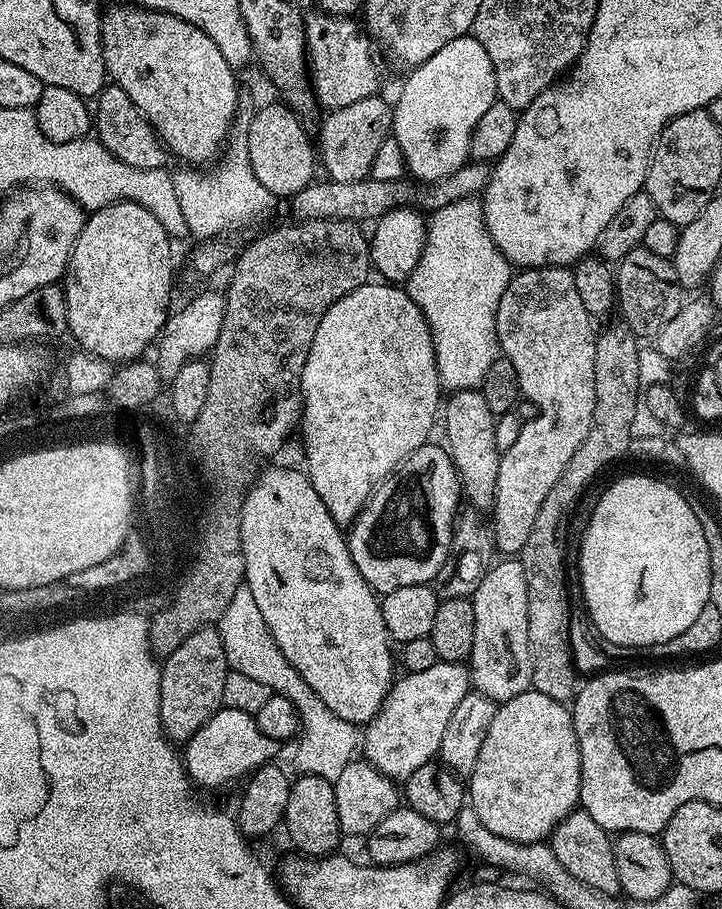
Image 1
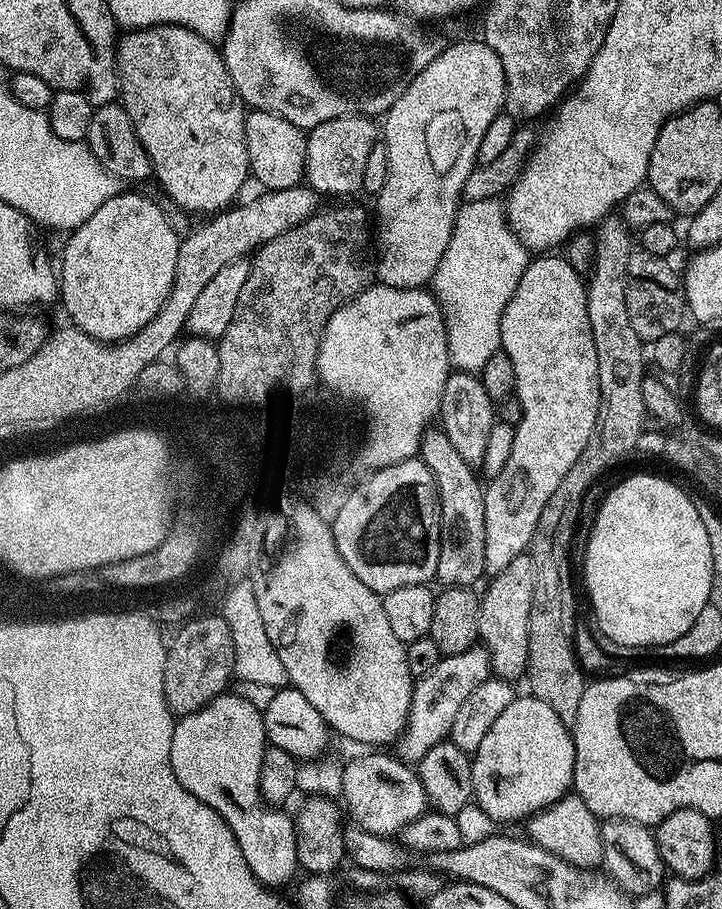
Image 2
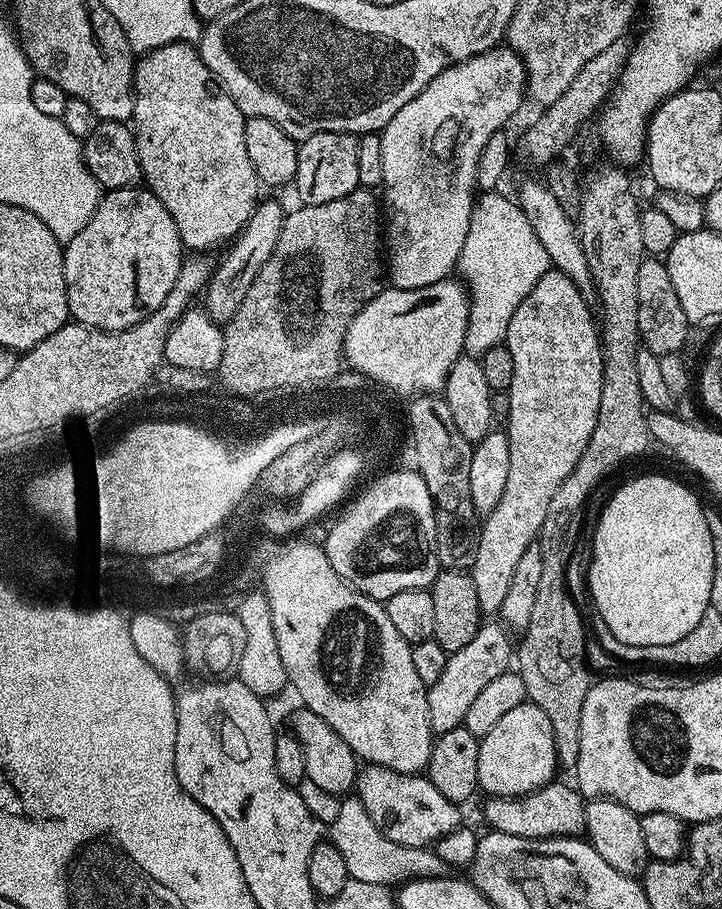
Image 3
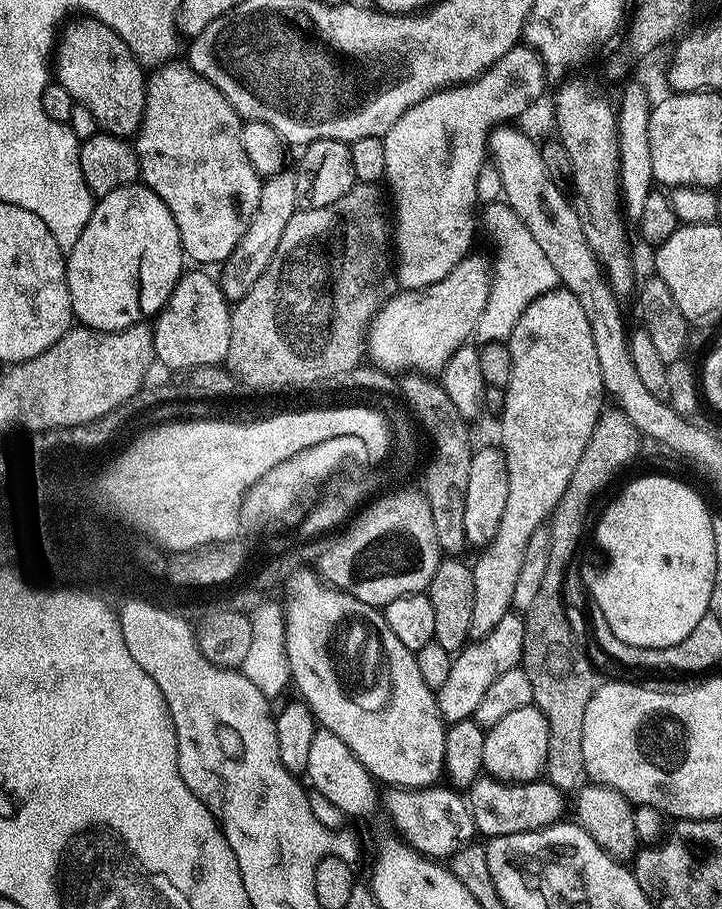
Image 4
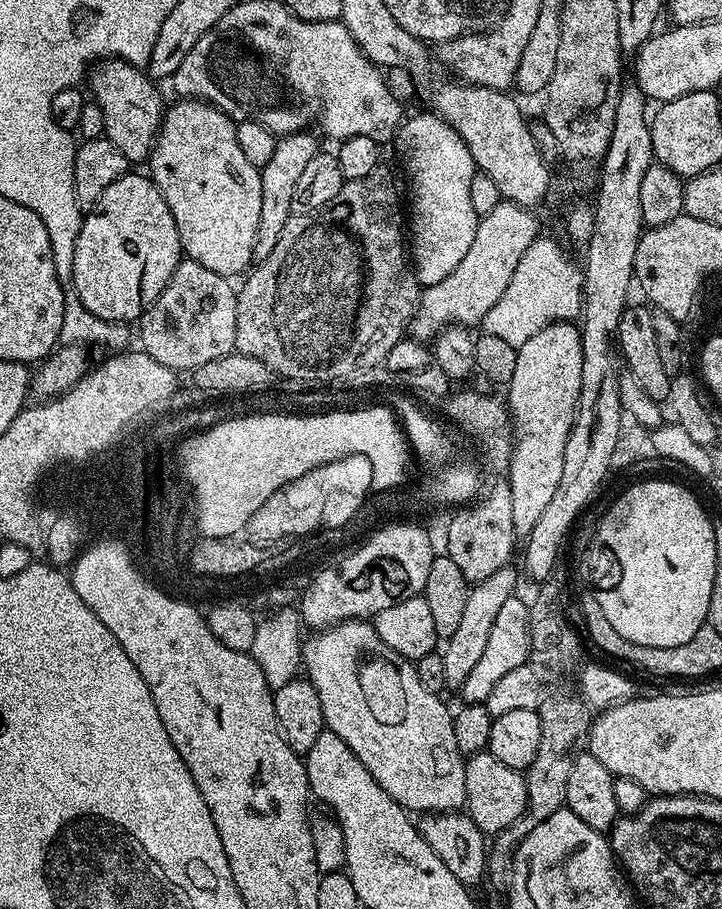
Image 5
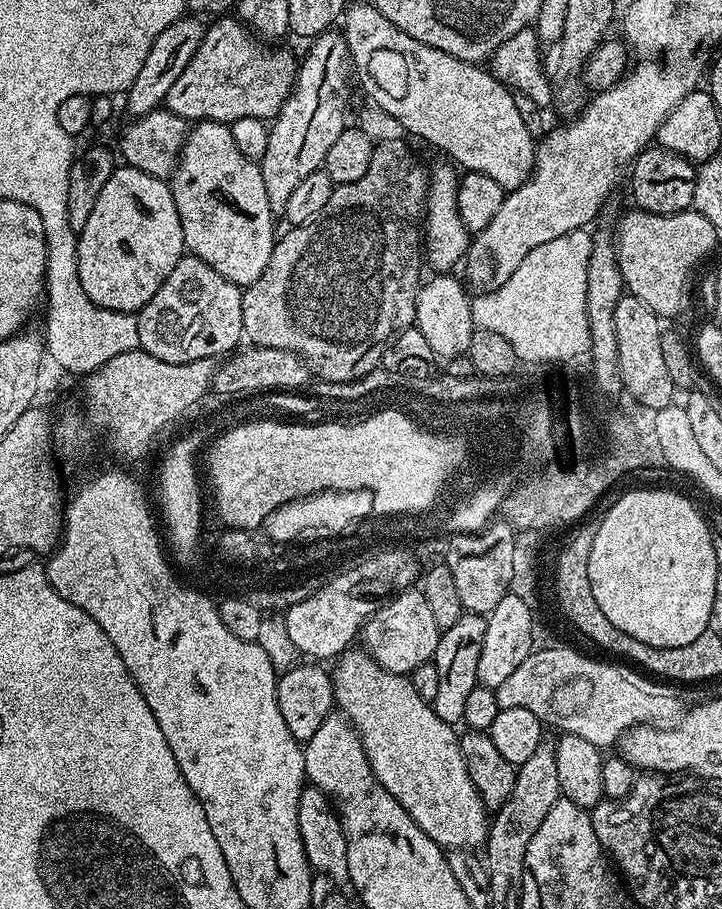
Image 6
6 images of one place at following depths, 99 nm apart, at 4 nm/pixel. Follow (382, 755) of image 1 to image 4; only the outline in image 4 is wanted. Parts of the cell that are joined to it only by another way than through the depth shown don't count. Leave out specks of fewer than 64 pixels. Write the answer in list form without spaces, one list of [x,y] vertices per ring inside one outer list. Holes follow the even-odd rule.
[[[513,610],[490,630],[482,640],[475,640],[455,653],[450,674],[441,688],[435,689],[436,701],[440,707],[448,724],[453,724],[459,720],[473,719],[478,710],[478,705],[482,703],[482,698],[486,695],[486,690],[506,670],[521,667],[524,658],[524,618],[519,611]]]

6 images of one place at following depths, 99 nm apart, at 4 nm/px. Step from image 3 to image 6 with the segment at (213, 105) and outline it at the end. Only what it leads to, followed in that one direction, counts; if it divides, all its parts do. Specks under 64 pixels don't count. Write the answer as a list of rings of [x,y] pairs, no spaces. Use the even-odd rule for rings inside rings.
[[[201,120],[191,125],[188,137],[184,139],[184,145],[180,151],[180,158],[176,161],[176,168],[172,171],[170,187],[172,189],[172,197],[174,198],[174,206],[178,206],[178,218],[182,222],[184,247],[191,255],[197,256],[202,262],[206,262],[206,266],[218,270],[218,274],[222,274],[222,278],[226,278],[230,282],[241,286],[247,286],[247,284],[248,286],[255,286],[259,280],[265,279],[266,273],[264,271],[269,271],[270,268],[270,254],[274,250],[274,246],[278,243],[276,224],[272,221],[275,220],[274,214],[270,210],[270,198],[266,198],[266,182],[262,182],[259,163],[246,158],[246,154],[242,154],[242,150],[238,150],[238,146],[234,142],[232,129],[229,125],[219,124],[216,120]]]

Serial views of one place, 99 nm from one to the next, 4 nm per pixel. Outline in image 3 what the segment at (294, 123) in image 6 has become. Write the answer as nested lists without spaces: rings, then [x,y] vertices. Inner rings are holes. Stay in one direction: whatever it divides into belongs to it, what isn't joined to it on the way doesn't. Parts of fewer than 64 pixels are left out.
[[[261,199],[244,227],[240,229],[239,236],[231,241],[232,249],[221,258],[217,268],[215,265],[214,271],[208,277],[208,286],[203,293],[202,304],[210,319],[217,324],[221,326],[227,324],[230,318],[234,318],[238,306],[242,306],[242,298],[246,298],[254,278],[258,278],[258,270],[266,266],[266,258],[270,258],[274,246],[278,246],[285,215],[286,208],[283,208],[278,201]]]

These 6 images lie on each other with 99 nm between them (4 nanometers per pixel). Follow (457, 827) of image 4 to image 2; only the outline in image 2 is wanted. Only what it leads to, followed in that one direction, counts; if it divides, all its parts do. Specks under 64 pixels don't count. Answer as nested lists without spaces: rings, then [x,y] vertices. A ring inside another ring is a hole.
[[[384,750],[365,752],[368,752],[365,756],[356,756],[349,764],[343,765],[342,808],[355,827],[370,830],[370,834],[392,838],[407,824],[414,822],[414,818],[429,811],[426,790],[422,790],[419,771],[411,763],[392,754],[387,756]]]

